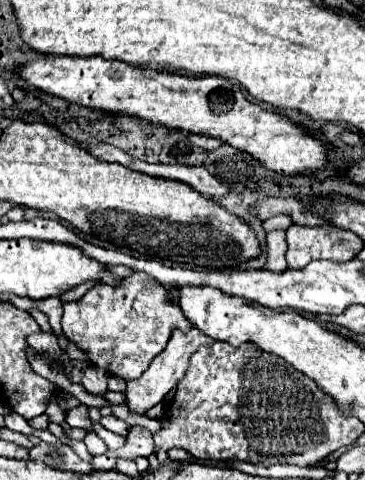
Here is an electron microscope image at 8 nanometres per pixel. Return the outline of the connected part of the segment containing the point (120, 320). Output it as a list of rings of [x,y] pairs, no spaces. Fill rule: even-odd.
[[[131,274],[127,278],[121,278],[117,286],[95,284],[83,298],[65,302],[61,326],[63,326],[65,336],[71,342],[75,342],[81,350],[85,350],[89,354],[89,360],[95,366],[107,370],[111,376],[119,376],[123,380],[133,380],[133,378],[139,378],[147,370],[151,360],[167,346],[171,330],[173,328],[189,330],[191,322],[183,316],[183,310],[175,302],[169,300],[167,288],[155,284],[145,274]]]

